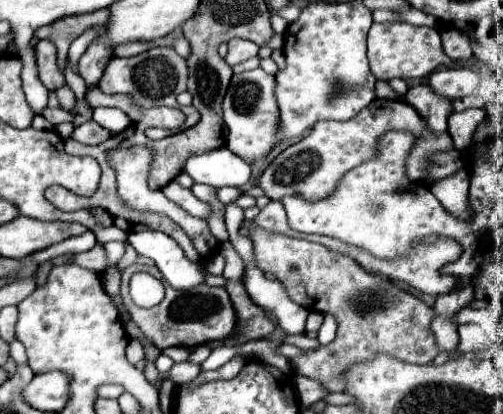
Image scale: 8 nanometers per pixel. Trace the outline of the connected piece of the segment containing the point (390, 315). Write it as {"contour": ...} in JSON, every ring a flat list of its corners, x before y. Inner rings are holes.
{"contour":[[243,221,241,227,249,229,255,265,263,273,273,273,285,287,291,301,309,311,349,315,337,319,339,327,333,343,319,347,317,351,305,351,301,357,291,359,297,373,321,381,333,393,343,393,343,373,347,367,371,361,371,357,379,353,387,353,399,361,415,365,431,363,437,357,439,349,429,329,435,313,419,297,407,293,387,277,367,273,361,265,357,265,357,261,329,251,325,245,259,229,253,221]]}

